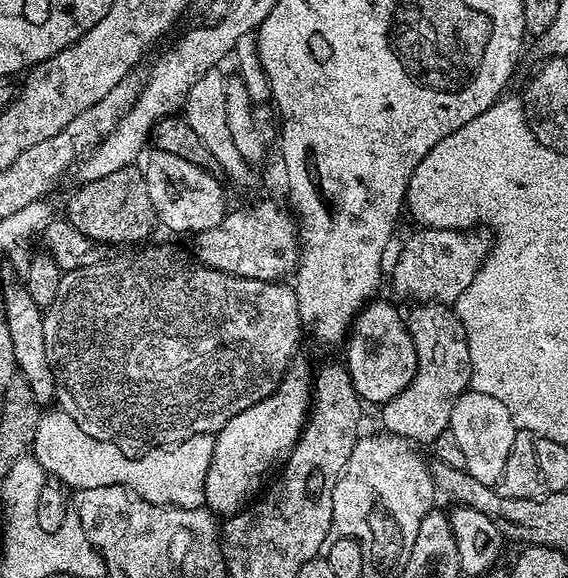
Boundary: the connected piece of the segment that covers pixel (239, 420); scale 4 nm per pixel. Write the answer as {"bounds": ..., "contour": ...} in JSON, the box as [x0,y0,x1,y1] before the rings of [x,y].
{"bounds":[204,364,313,517],"contour":[[[297,364],[288,367],[273,394],[229,418],[214,437],[211,465],[204,480],[204,498],[206,507],[220,517],[233,516],[252,503],[257,496],[255,491],[264,487],[263,475],[287,457],[299,441],[311,410],[313,380],[309,372],[307,376],[306,366]]]}

